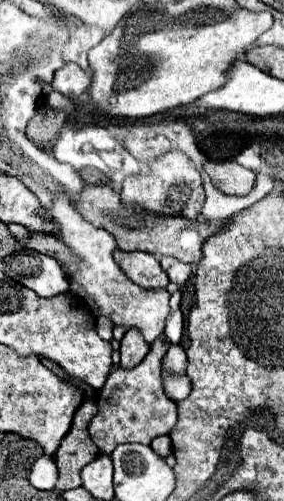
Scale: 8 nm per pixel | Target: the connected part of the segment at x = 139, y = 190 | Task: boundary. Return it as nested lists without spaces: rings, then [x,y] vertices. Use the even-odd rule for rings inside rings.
[[[178,151],[162,155],[158,161],[152,163],[148,175],[130,175],[124,179],[122,191],[120,191],[122,203],[130,203],[136,207],[142,207],[148,213],[154,215],[168,215],[170,217],[186,217],[194,221],[204,205],[204,189],[202,189],[202,177],[190,163],[190,159]]]

